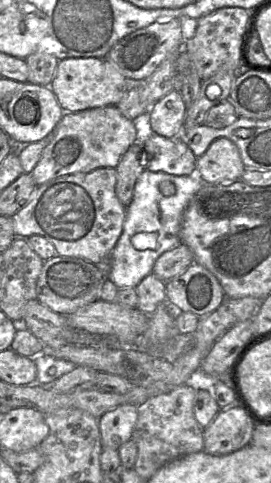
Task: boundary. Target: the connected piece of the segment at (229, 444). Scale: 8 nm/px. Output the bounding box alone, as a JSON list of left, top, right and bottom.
[204,405,255,455]

